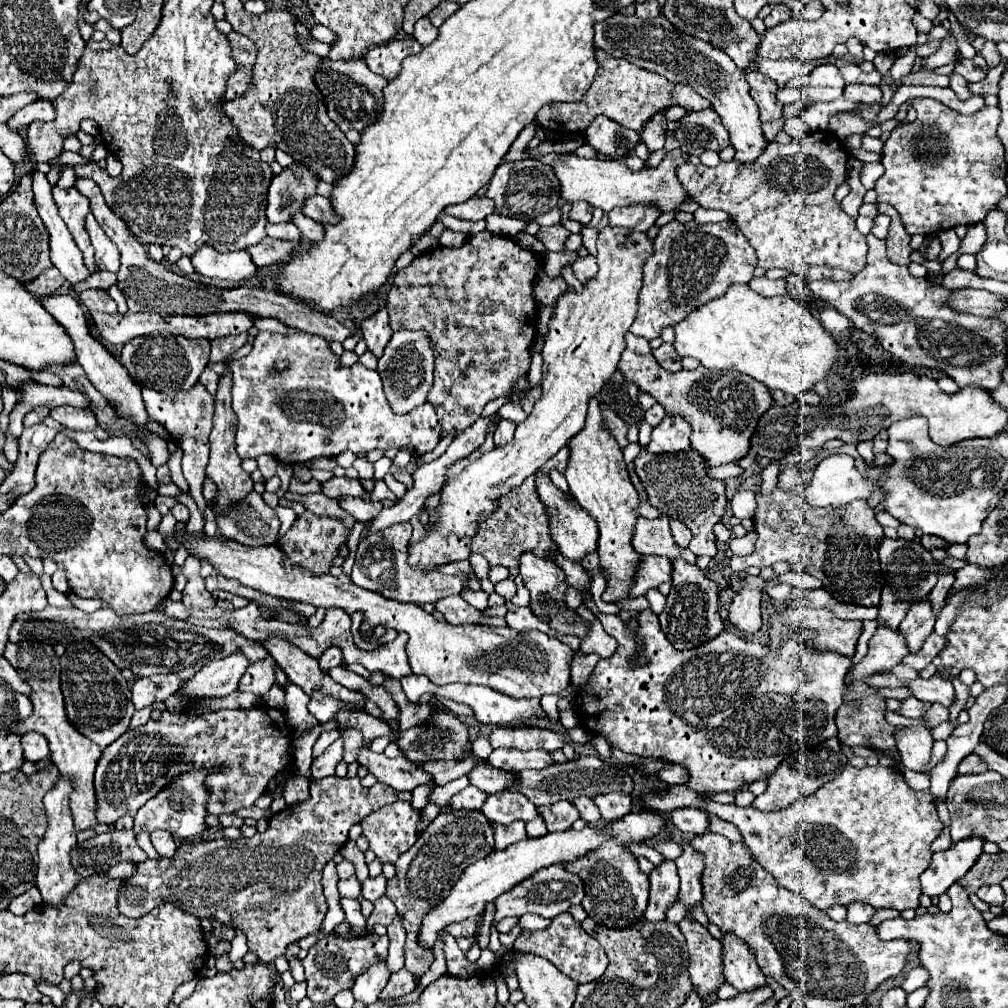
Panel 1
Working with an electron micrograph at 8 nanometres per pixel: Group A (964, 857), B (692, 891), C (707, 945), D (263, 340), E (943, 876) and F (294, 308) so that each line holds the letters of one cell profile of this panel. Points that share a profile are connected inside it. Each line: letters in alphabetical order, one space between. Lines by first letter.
A E
B
C
D
F

